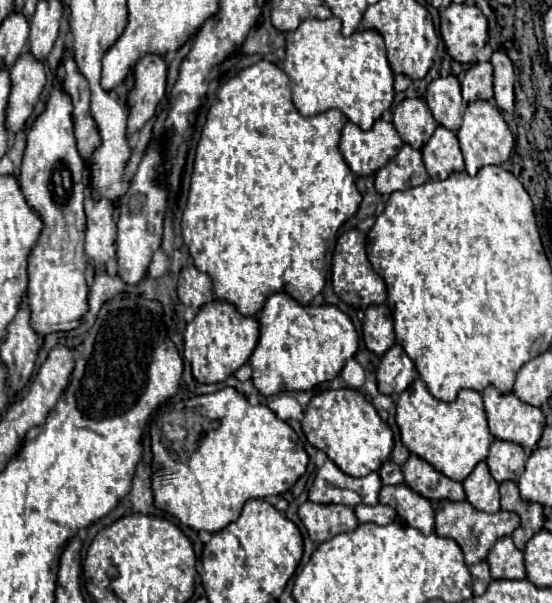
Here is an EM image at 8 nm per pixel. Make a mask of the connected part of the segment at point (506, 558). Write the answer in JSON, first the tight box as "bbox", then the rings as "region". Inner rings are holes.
{"bbox":[487,537,525,579],"region":[[[501,537],[491,547],[487,563],[493,579],[525,579],[523,553],[513,545],[511,537]]]}

